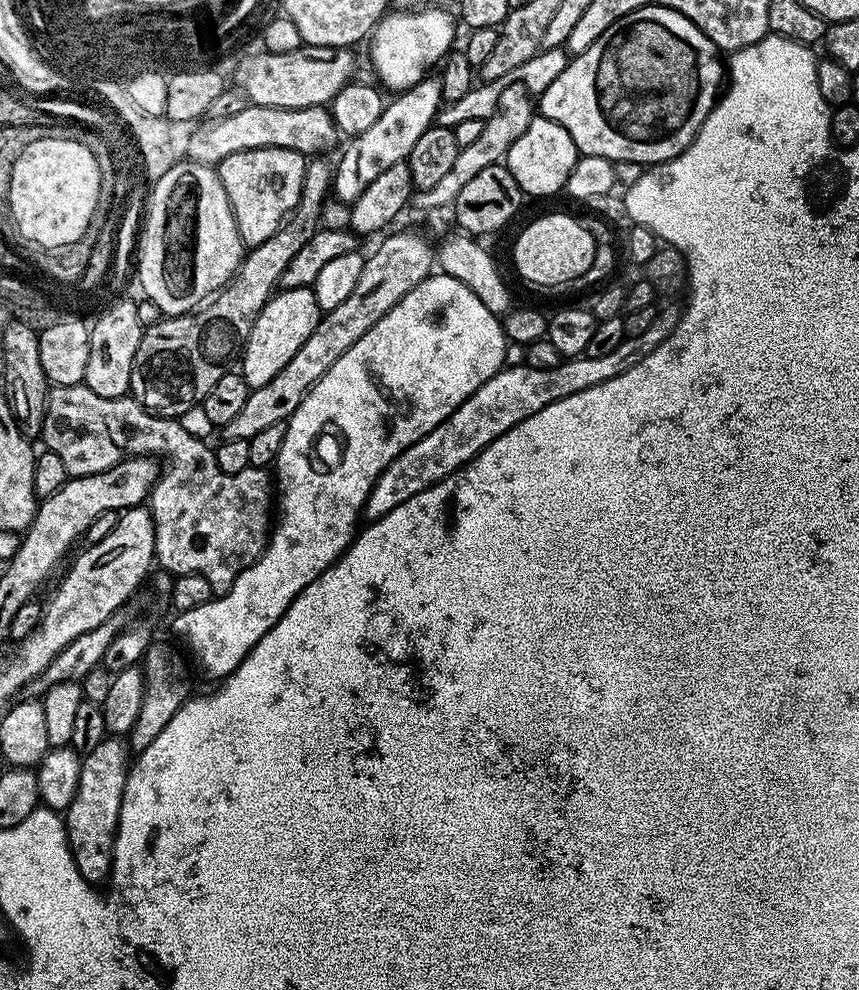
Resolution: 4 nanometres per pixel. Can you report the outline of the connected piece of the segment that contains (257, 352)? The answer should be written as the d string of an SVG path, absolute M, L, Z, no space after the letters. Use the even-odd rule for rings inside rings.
M286 288L277 291L258 314L242 349L242 371L249 389L256 389L270 382L276 374L298 353L299 347L313 334L322 317L318 302L311 288Z

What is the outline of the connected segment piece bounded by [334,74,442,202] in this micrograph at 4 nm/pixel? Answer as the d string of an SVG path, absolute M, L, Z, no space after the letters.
M429 74L414 87L405 88L387 101L382 115L364 131L347 141L344 153L334 164L334 196L345 202L356 200L364 193L366 186L378 178L378 174L390 170L390 166L407 161L410 150L418 143L418 138L433 127L436 114L442 107L442 86L439 75Z

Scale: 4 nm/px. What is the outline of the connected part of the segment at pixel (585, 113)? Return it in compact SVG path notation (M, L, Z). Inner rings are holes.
M648 2L643 8L618 18L618 22L614 22L614 26L610 26L610 30L603 32L598 38L598 42L594 42L594 46L590 46L575 58L569 59L566 70L562 70L562 74L558 74L558 78L554 78L554 82L550 82L548 89L538 98L538 104L540 104L538 112L539 115L558 122L558 126L562 126L568 131L570 138L574 138L577 153L585 156L601 156L613 162L625 160L626 162L638 162L645 166L665 164L667 160L673 160L675 156L682 154L690 147L702 122L712 113L712 108L721 95L720 79L723 76L725 79L726 64L725 61L724 64L720 61L719 55L721 56L721 53L716 44L710 42L710 38L706 38L706 34L702 34L702 30L698 30L698 26L694 26L694 22L690 22L690 18L686 18L678 10L667 8L658 2Z

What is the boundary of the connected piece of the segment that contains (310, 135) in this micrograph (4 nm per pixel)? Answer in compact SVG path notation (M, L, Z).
M249 103L246 110L230 114L230 118L209 119L204 129L196 129L188 138L185 152L200 164L219 165L230 154L259 148L285 148L301 154L316 154L319 148L332 148L338 139L336 123L327 107L275 108Z

